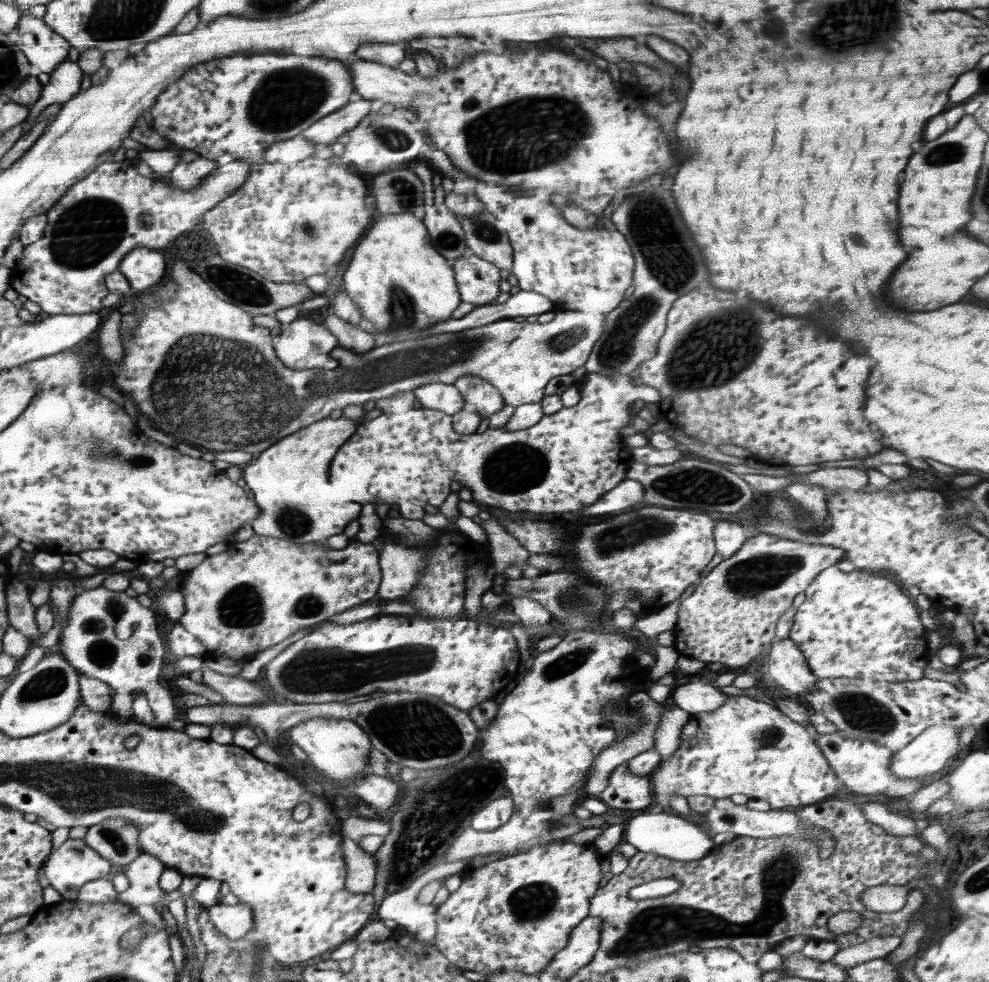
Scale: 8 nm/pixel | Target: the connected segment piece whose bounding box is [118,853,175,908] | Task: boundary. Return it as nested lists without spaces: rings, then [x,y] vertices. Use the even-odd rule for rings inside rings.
[[[142,853],[138,855],[124,869],[130,886],[119,894],[118,900],[135,908],[142,906],[142,904],[159,907],[172,901],[175,894],[163,891],[159,885],[159,876],[165,868],[162,861],[151,854]]]

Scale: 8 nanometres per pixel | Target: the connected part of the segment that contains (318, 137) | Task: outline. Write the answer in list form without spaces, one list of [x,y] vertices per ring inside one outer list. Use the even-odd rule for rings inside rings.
[[[372,99],[348,101],[342,108],[320,118],[306,130],[303,130],[300,136],[314,145],[332,145],[338,140],[344,140],[346,134],[356,128],[370,111],[375,110],[377,105]]]

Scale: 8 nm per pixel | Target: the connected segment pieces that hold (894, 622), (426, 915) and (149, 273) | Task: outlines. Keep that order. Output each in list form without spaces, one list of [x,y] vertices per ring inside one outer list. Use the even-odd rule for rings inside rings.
[[[837,565],[825,568],[814,578],[812,584],[804,591],[806,596],[802,604],[797,605],[796,616],[794,616],[794,624],[789,632],[789,637],[796,643],[796,646],[802,651],[809,669],[818,679],[846,677],[847,679],[865,679],[871,681],[886,682],[904,682],[916,680],[924,677],[924,668],[931,661],[931,652],[926,641],[926,630],[922,625],[920,610],[915,600],[902,592],[902,590],[894,584],[894,581],[888,580],[884,576],[876,576],[870,574],[870,571],[859,571],[854,569],[851,572],[843,572],[838,569]]]
[[[473,858],[469,860],[462,859],[454,862],[443,862],[441,864],[432,866],[432,868],[428,869],[428,872],[418,875],[408,884],[408,886],[406,886],[406,888],[391,894],[382,901],[382,904],[377,912],[379,920],[394,920],[394,922],[397,922],[398,925],[404,926],[407,929],[409,936],[412,936],[412,938],[416,937],[422,942],[427,943],[430,941],[433,942],[436,934],[437,908],[432,904],[422,905],[421,902],[418,902],[417,896],[419,890],[422,890],[422,888],[424,888],[428,882],[432,882],[437,879],[446,879],[451,875],[461,873],[463,869],[472,862],[472,860]]]
[[[140,247],[128,253],[128,258],[123,258],[124,266],[120,266],[120,272],[128,278],[131,288],[134,290],[148,290],[159,288],[166,274],[166,258],[151,248]]]

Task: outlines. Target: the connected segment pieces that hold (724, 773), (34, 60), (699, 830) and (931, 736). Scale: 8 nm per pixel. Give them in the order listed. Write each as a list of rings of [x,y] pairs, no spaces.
[[[730,695],[712,712],[691,713],[674,754],[652,776],[652,806],[669,804],[670,797],[703,794],[714,799],[746,794],[770,803],[774,810],[806,806],[834,798],[844,783],[828,765],[811,734],[780,708],[752,697]]]
[[[16,6],[20,13],[18,21],[18,41],[16,44],[27,55],[36,72],[52,73],[68,56],[70,43],[62,35],[56,34],[48,27],[43,18],[25,16]]]
[[[662,810],[658,814],[646,812],[630,820],[623,834],[624,842],[635,846],[639,852],[653,852],[670,860],[693,861],[704,858],[716,846],[704,827],[691,823],[684,816],[667,814]]]
[[[946,723],[937,724],[923,730],[904,748],[892,755],[890,772],[894,776],[903,779],[923,778],[926,775],[937,776],[940,772],[946,772],[951,767],[961,749],[960,731],[953,729]]]

